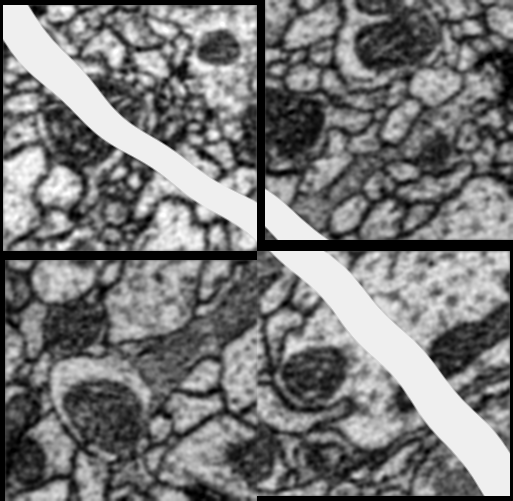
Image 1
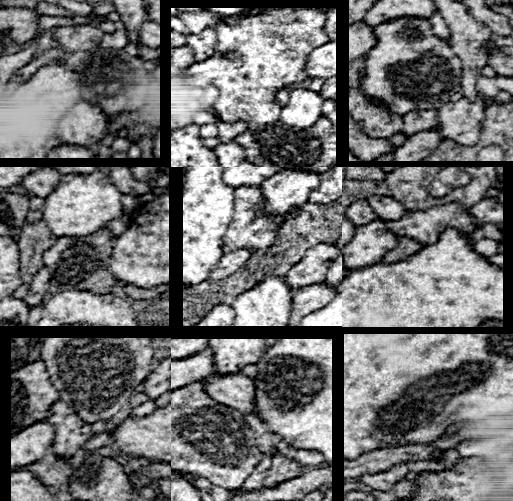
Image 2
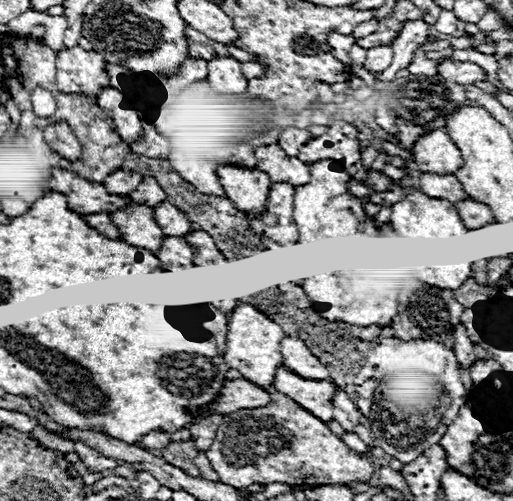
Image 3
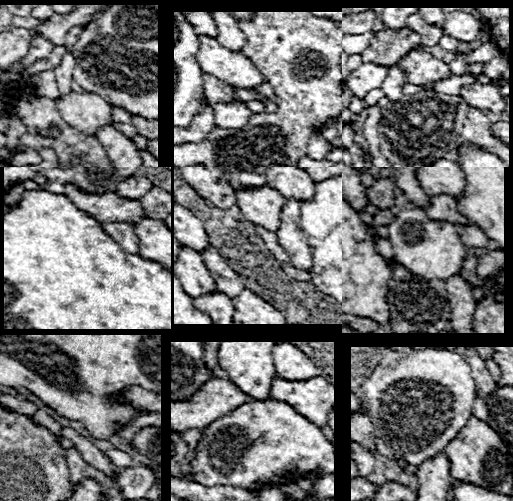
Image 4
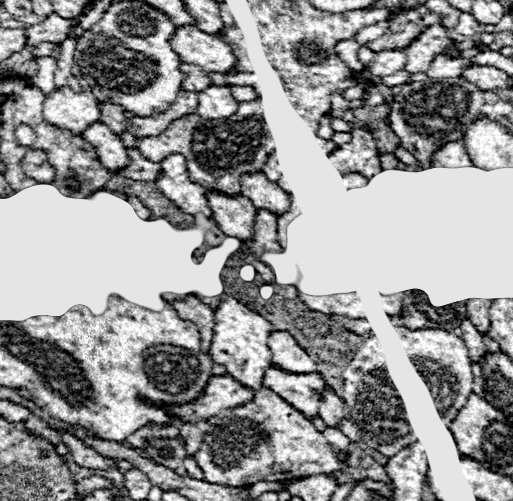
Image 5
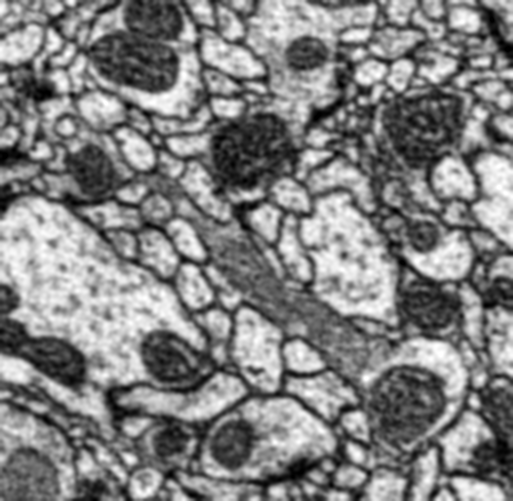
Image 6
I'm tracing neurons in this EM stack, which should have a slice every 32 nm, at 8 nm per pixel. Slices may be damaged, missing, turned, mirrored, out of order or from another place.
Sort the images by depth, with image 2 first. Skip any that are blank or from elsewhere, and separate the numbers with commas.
2, 3, 5, 1, 4, 6

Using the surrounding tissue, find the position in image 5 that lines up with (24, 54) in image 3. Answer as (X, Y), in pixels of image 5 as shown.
(12, 91)

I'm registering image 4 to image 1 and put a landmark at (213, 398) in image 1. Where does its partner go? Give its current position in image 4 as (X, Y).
(280, 381)

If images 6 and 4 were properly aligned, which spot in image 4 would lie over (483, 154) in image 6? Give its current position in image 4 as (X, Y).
(478, 161)

